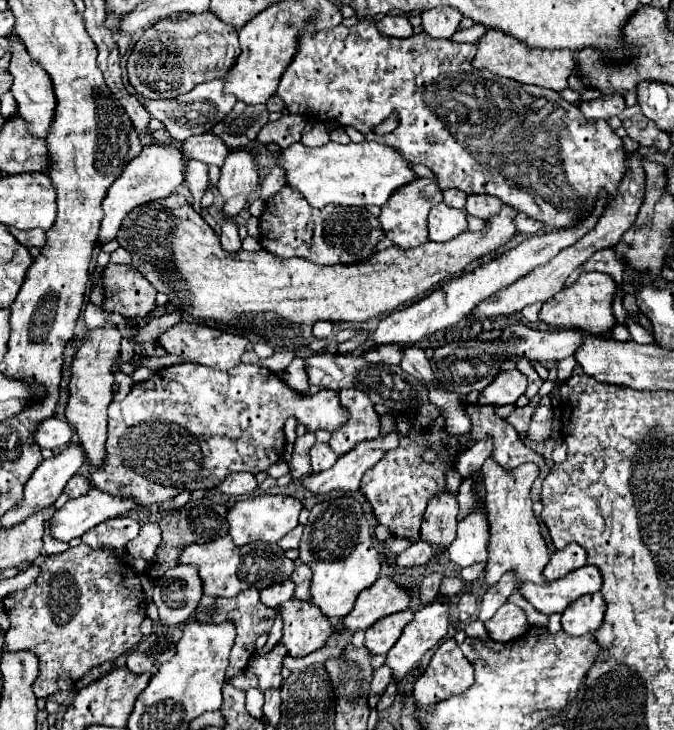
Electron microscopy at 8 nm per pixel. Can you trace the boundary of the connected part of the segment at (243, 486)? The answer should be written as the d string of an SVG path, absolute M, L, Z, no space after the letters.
M240 471L240 473L230 473L230 475L226 477L226 481L222 481L222 483L218 485L218 491L226 493L226 495L236 495L236 497L240 497L240 495L252 493L252 491L256 489L256 485L258 485L258 483L256 483L256 479L254 479L252 473Z

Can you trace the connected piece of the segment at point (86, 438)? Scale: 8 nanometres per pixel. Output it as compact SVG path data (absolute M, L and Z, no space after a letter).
M114 325L88 331L72 363L66 419L70 425L74 425L78 441L86 449L86 457L90 465L102 465L102 457L106 455L104 453L106 423L108 423L106 411L108 411L108 405L112 403L112 383L114 383L112 367L120 363L120 339L122 339L122 333Z

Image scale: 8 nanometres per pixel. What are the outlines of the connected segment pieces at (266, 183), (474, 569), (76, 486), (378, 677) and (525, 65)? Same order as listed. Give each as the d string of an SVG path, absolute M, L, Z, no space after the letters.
M274 166L261 183L261 199L267 201L273 197L286 183L284 170L279 166Z
M472 565L472 567L456 569L456 571L458 571L464 581L476 581L476 579L480 579L482 569L484 569L484 565Z
M74 475L66 487L64 487L64 493L70 497L70 499L76 499L76 497L82 497L90 491L90 479L82 477L82 475Z
M384 665L384 667L380 667L380 669L376 669L376 671L374 671L374 679L372 679L372 693L370 693L370 699L368 699L368 703L370 703L370 707L372 707L372 709L376 707L378 699L384 695L386 687L392 683L392 677L394 677L394 673L392 673L392 669L390 669L388 665Z
M490 29L488 33L484 33L476 45L478 45L478 53L474 57L474 67L488 69L502 77L510 77L518 83L530 83L530 85L538 85L538 87L554 89L554 91L560 91L568 85L568 77L572 75L576 67L574 55L570 53L570 49L528 47L516 37L508 37L506 33L496 31L496 29Z

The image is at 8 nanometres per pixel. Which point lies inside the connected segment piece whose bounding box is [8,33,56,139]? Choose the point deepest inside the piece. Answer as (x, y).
(32, 89)

